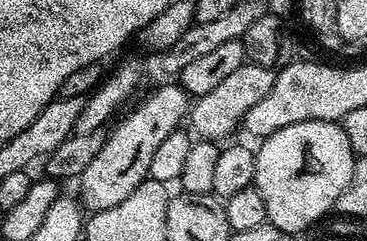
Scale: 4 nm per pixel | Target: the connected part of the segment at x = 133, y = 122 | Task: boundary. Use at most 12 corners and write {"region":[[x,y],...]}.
{"region":[[155,89],[112,125],[79,177],[90,213],[149,179],[155,150],[186,123],[189,93]]}

